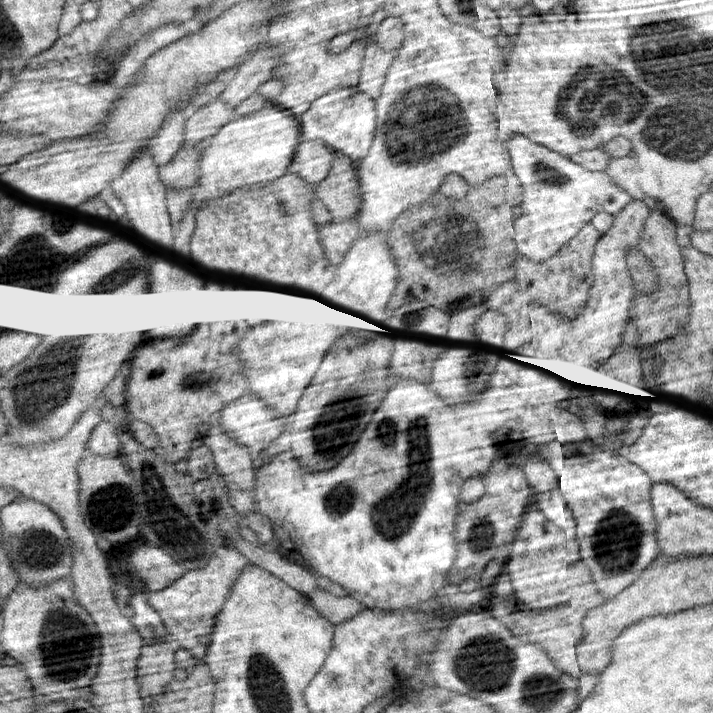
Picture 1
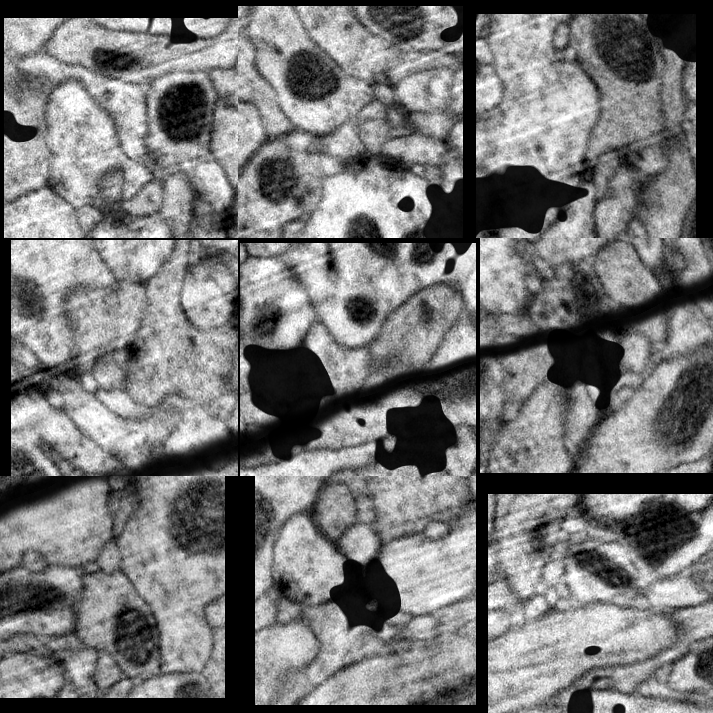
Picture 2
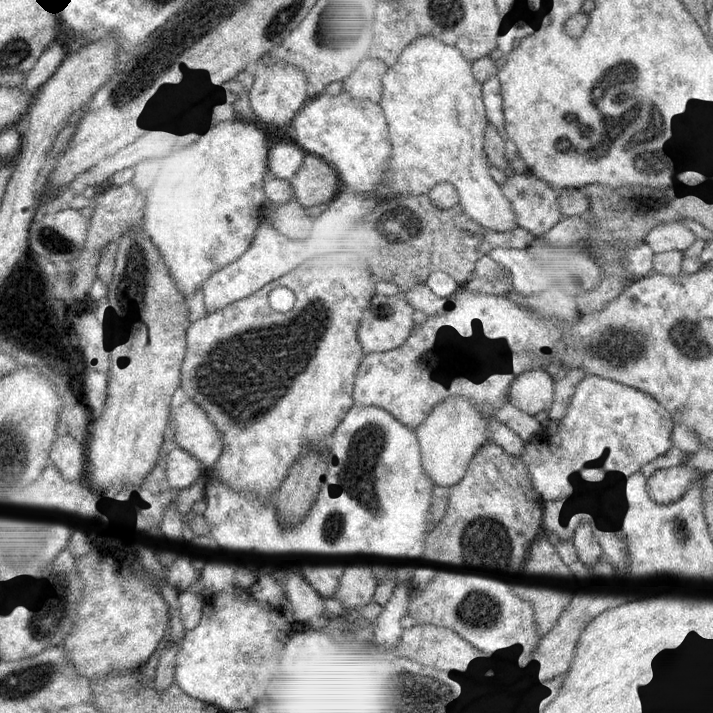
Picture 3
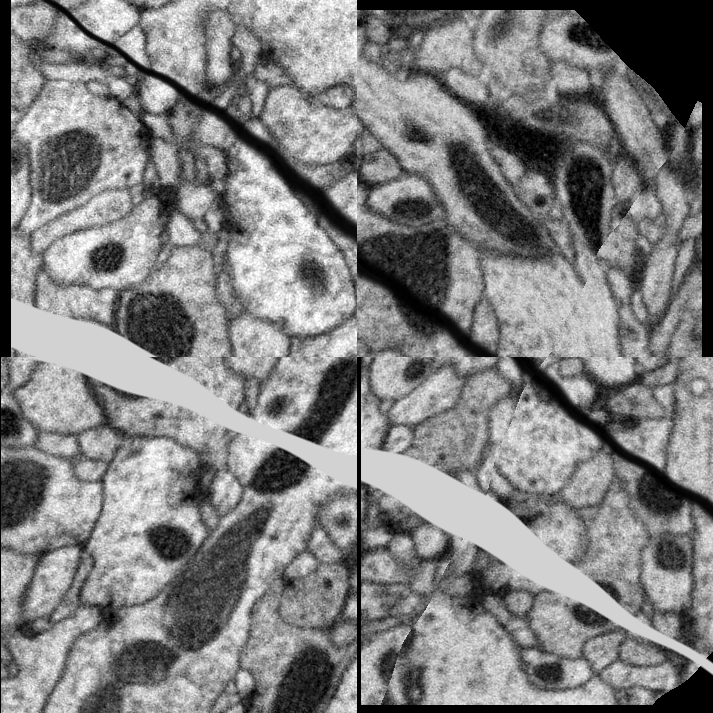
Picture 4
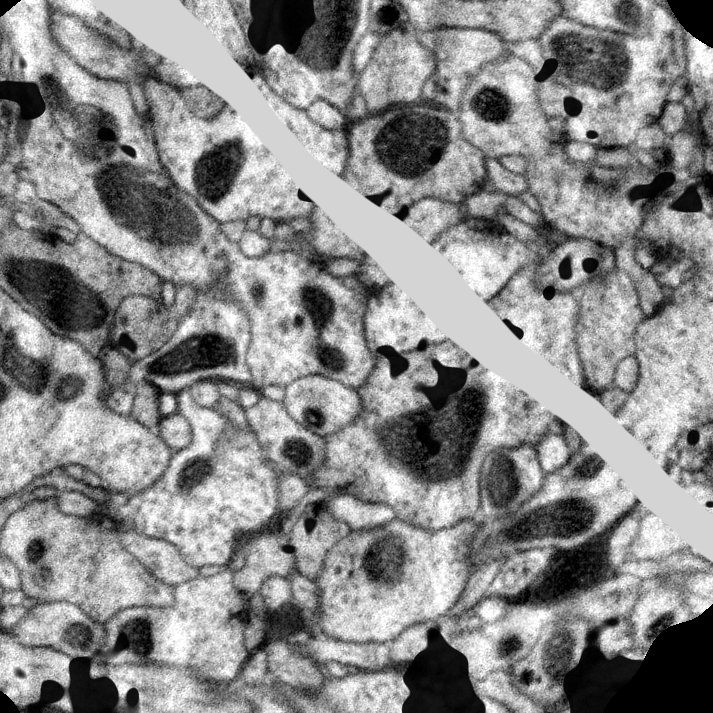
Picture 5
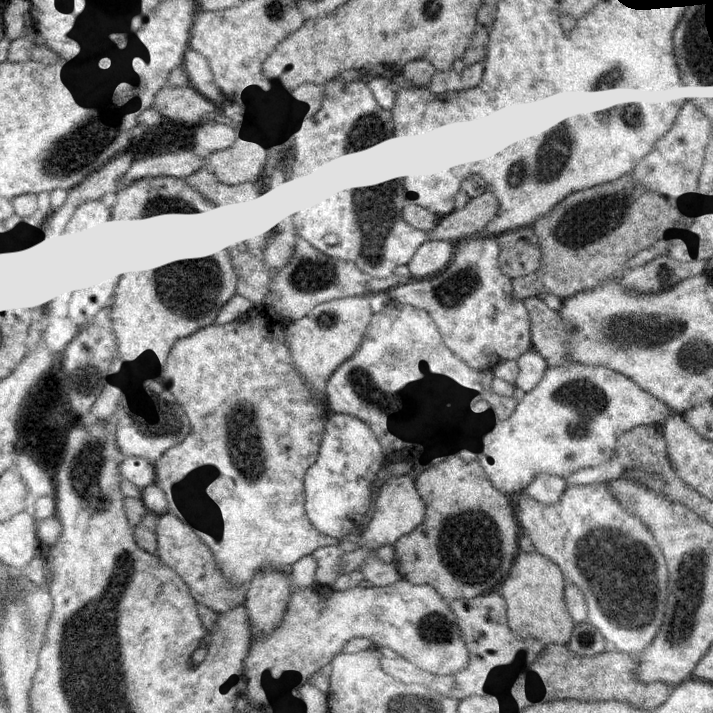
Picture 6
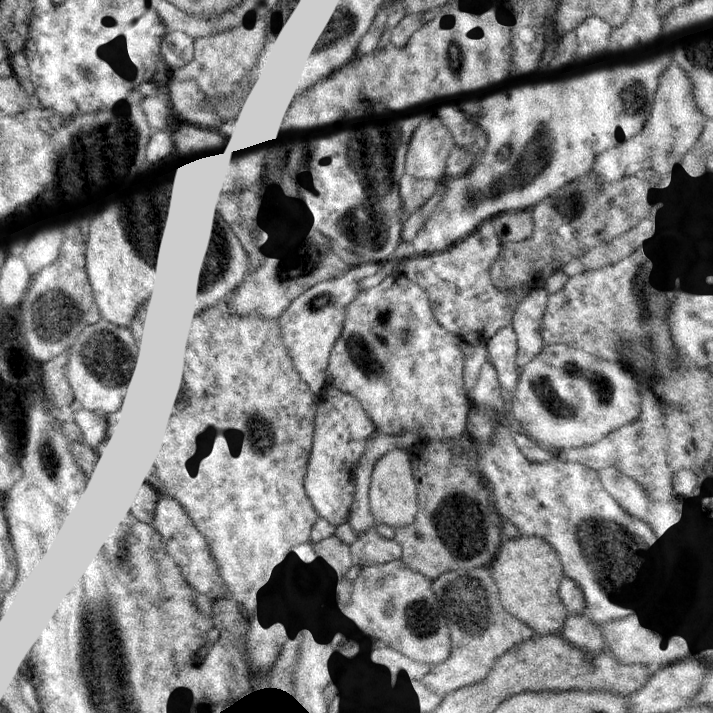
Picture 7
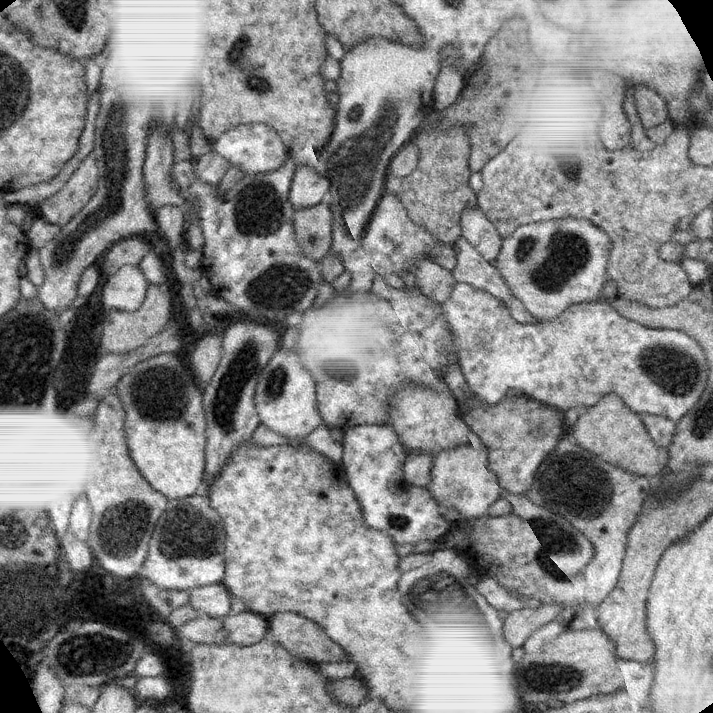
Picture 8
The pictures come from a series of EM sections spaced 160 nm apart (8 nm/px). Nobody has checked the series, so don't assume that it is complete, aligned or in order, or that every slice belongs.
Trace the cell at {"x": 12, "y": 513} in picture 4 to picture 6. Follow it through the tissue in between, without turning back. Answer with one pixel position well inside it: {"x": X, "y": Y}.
{"x": 619, "y": 569}

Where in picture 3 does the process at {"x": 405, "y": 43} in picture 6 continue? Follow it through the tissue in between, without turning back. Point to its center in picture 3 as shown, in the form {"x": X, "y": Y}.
{"x": 439, "y": 3}

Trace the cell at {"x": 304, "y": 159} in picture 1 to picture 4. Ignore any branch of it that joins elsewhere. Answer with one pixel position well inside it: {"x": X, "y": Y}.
{"x": 574, "y": 392}

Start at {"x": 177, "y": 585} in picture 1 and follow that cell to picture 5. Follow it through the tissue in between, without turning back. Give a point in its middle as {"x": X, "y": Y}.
{"x": 610, "y": 309}

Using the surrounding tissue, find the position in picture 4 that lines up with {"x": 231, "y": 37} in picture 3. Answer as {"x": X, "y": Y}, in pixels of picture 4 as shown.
{"x": 696, "y": 442}

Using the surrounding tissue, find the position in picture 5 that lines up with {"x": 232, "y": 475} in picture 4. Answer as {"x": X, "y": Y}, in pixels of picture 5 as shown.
{"x": 259, "y": 240}

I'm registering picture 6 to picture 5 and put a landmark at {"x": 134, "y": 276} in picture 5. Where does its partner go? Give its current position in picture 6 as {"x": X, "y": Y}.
{"x": 570, "y": 279}

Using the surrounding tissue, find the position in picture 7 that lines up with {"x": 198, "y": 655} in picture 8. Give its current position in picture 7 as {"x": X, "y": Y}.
{"x": 31, "y": 465}

